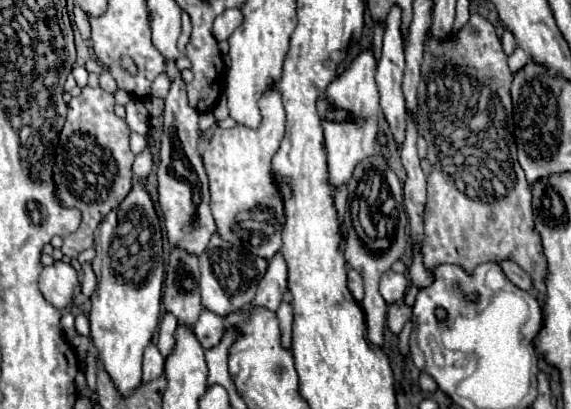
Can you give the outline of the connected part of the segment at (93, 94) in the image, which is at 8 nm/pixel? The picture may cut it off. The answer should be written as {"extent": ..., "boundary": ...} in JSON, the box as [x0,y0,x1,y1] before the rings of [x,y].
{"extent":[53,87,135,259],"boundary":[[[83,87],[81,95],[69,101],[67,123],[59,135],[59,149],[53,165],[57,195],[65,205],[75,205],[83,213],[79,229],[63,239],[61,251],[71,259],[93,245],[99,221],[111,209],[117,209],[131,191],[131,163],[135,159],[129,149],[131,129],[125,119],[113,113],[113,107],[115,99],[111,93],[101,87]]]}

